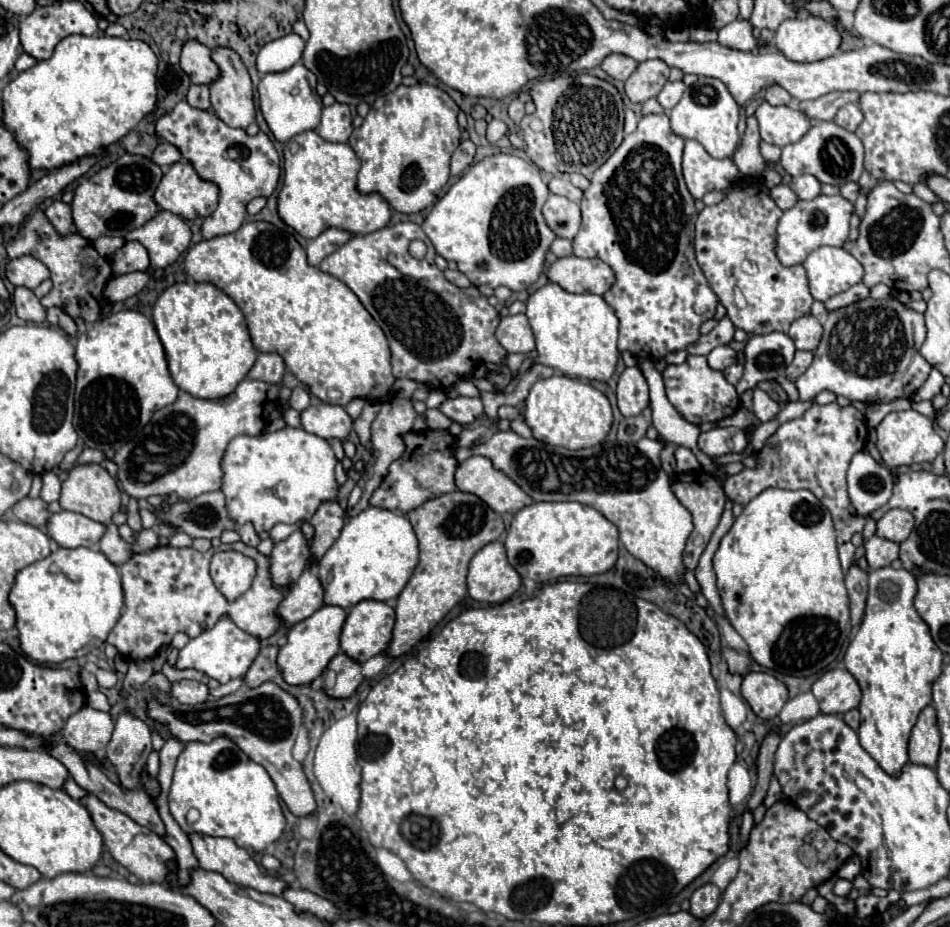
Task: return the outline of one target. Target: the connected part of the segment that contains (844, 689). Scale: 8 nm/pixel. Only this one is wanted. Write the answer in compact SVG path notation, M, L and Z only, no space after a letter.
M828 670L824 676L820 676L814 686L812 686L812 694L816 696L816 700L820 702L820 712L822 714L844 714L852 708L856 708L860 704L860 686L856 682L856 678L848 672L848 670Z

